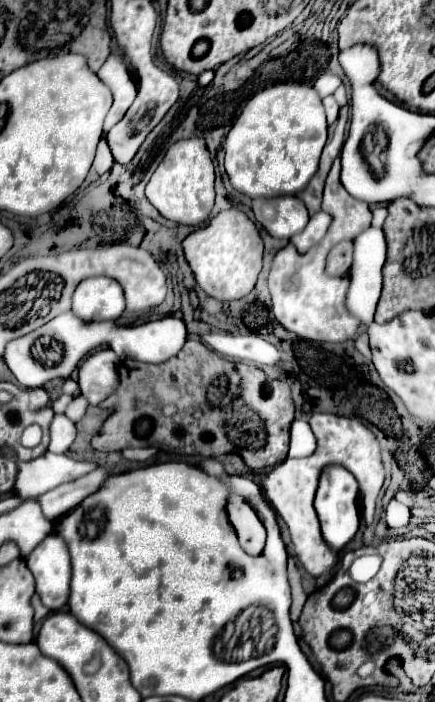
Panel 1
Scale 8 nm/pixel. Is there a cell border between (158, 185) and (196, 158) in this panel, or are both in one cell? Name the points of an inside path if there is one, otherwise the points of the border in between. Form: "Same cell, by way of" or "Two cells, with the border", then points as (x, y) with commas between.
Same cell, by way of (188, 168), (197, 161)

